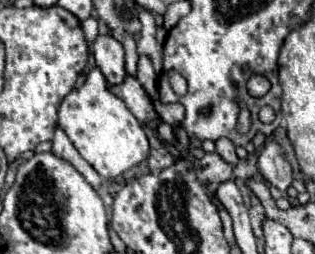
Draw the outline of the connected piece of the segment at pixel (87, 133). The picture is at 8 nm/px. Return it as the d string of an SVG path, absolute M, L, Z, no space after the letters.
M94 66L88 72L88 78L82 88L72 90L58 110L58 124L68 134L80 156L102 176L102 178L116 178L122 172L138 166L146 160L150 152L148 138L144 128L134 118L134 114L126 108L126 104L116 98L108 90L108 82L104 74Z

